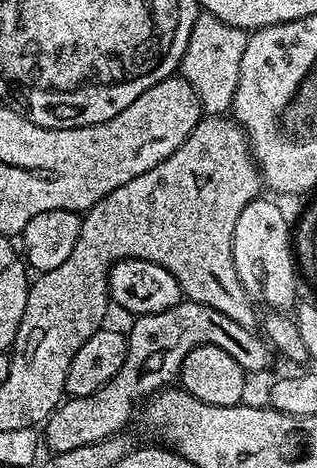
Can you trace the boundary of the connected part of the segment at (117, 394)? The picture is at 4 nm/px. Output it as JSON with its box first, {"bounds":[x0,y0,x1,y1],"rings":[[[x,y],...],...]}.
{"bounds":[43,301,271,452],"rings":[[[182,301],[163,313],[138,315],[132,322],[133,328],[127,331],[126,360],[123,361],[123,367],[119,369],[117,375],[111,377],[94,395],[85,398],[66,398],[61,406],[49,416],[43,427],[45,430],[45,435],[43,431],[43,443],[44,446],[46,443],[50,447],[50,452],[79,449],[88,443],[97,443],[101,439],[124,432],[129,418],[133,415],[133,410],[136,407],[138,410],[150,395],[155,395],[158,391],[170,386],[180,376],[183,357],[187,357],[187,353],[191,353],[191,349],[196,347],[215,345],[219,349],[223,349],[223,353],[227,353],[230,357],[235,357],[235,361],[239,361],[239,365],[246,373],[265,371],[269,367],[271,348],[268,342],[254,328],[239,325],[239,321],[231,321],[231,317],[227,317],[207,305]]]}

